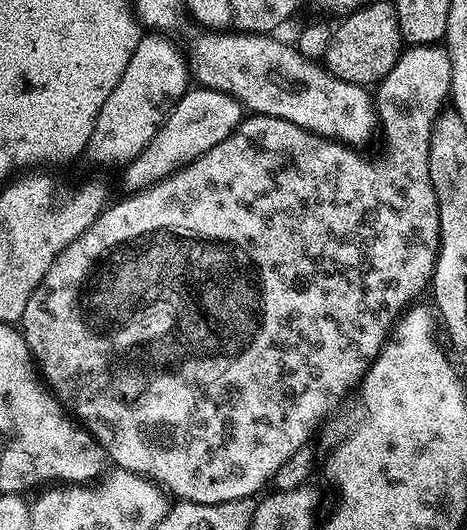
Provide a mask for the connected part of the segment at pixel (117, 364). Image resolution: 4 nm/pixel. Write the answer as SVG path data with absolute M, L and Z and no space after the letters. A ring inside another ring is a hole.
M432 44L430 46L411 46L404 49L399 55L397 64L382 82L378 83L373 94L373 101L377 111L377 122L381 127L381 138L387 141L387 155L380 162L369 163L361 158L360 153L352 152L342 142L330 138L321 138L318 134L310 134L305 128L293 124L289 120L281 120L264 114L251 114L244 117L243 121L229 137L221 140L209 152L205 152L197 160L193 160L181 170L168 176L164 182L158 182L148 190L140 191L138 194L124 197L125 200L108 205L93 220L93 224L75 242L68 244L55 259L55 263L49 268L49 272L43 278L39 289L29 296L29 304L25 304L25 312L21 319L21 333L26 340L31 356L37 363L38 373L42 381L49 387L50 393L54 394L63 403L63 409L71 412L78 419L84 430L99 441L99 447L103 449L108 459L115 461L114 465L120 470L128 470L134 474L142 474L153 482L159 483L170 495L185 502L196 502L197 504L221 504L222 501L237 500L238 498L249 498L258 495L263 485L270 483L275 477L277 468L297 452L297 448L308 445L312 440L311 433L342 404L351 389L358 387L367 374L368 368L375 363L375 357L381 352L381 348L391 336L397 319L416 301L415 298L422 290L428 289L431 276L435 272L435 259L439 256L439 205L437 196L433 192L433 184L429 180L429 136L431 125L435 117L448 101L451 93L451 61L446 49L442 45Z

